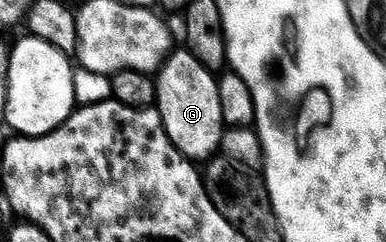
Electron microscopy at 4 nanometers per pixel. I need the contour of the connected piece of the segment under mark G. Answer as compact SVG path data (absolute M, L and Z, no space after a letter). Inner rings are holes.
M186 48L176 49L157 71L155 101L169 140L183 153L184 158L190 158L196 164L203 164L220 153L225 123L222 116L219 83L216 75L207 70L205 64L201 64L201 60L197 60L197 56L193 56L190 50Z

